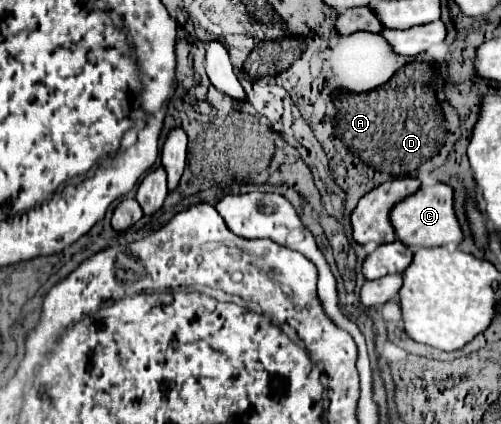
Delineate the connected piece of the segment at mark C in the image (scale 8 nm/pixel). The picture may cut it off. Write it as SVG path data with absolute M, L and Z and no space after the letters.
M436 183L432 187L420 187L416 193L398 201L390 213L396 239L406 247L436 247L436 245L458 245L462 241L460 225L452 209L452 187Z

